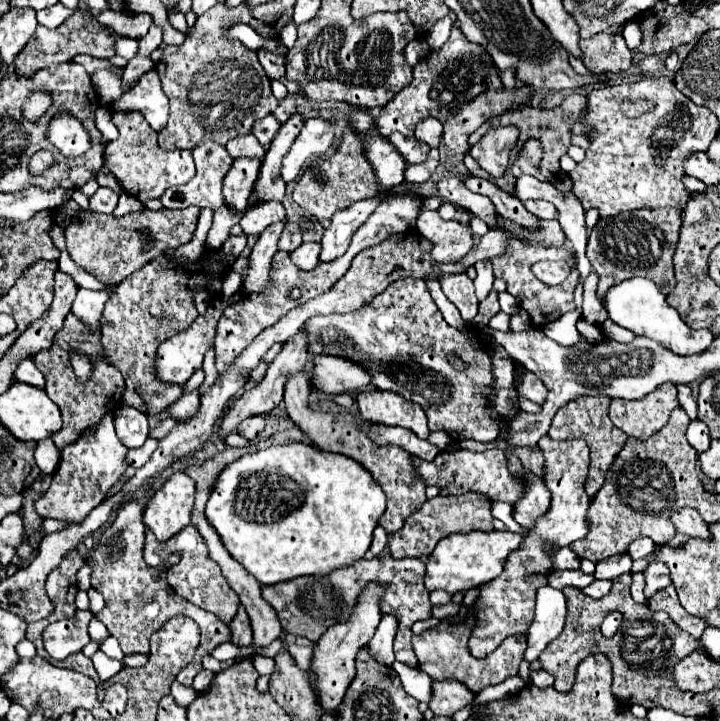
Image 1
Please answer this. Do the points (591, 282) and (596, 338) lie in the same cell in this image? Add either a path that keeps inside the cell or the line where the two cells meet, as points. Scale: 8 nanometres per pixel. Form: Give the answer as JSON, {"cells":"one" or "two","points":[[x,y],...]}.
{"cells":"two","points":[[582,317],[584,320],[586,320],[586,322],[589,322],[594,326],[600,327]]}

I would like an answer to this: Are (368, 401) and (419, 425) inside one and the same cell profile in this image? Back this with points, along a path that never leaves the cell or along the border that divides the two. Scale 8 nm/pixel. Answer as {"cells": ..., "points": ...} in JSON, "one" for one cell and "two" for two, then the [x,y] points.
{"cells":"one","points":[[390,412],[418,425]]}

